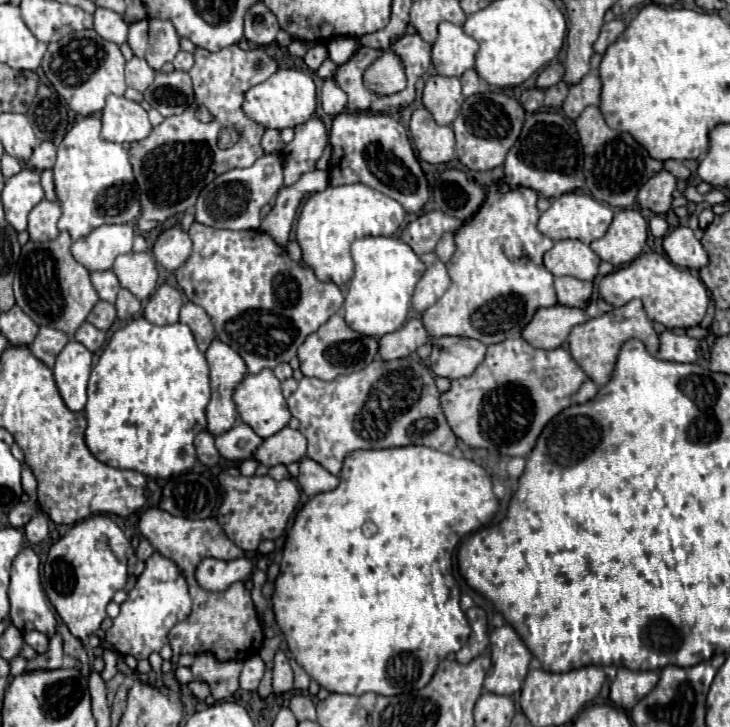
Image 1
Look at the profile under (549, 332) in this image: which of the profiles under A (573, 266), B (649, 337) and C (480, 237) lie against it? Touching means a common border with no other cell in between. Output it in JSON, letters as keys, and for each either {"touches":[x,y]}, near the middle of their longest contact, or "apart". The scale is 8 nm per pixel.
{"A":"apart","B":{"touches":[573,327]},"C":{"touches":[535,314]}}

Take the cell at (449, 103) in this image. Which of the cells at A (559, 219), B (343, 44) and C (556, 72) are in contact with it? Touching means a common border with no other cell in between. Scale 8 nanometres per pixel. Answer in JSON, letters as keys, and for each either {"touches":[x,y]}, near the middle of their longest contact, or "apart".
{"A":"apart","B":"apart","C":"apart"}

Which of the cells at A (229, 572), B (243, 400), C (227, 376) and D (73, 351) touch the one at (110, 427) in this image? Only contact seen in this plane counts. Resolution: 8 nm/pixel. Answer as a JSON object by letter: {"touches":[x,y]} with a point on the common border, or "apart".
{"A":"apart","B":"apart","C":{"touches":[210,390]},"D":{"touches":[86,389]}}

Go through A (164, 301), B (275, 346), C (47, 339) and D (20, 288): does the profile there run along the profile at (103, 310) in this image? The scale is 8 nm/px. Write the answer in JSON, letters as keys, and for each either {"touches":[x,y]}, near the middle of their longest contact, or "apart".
{"A":"apart","B":"apart","C":"apart","D":{"touches":[91,310]}}

